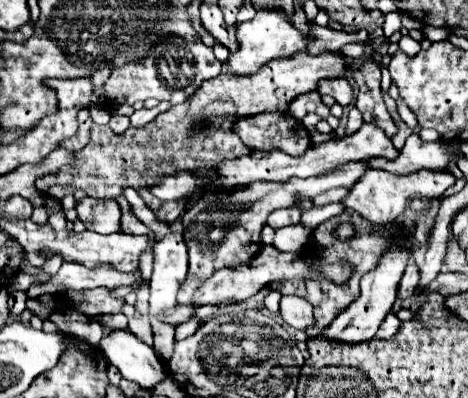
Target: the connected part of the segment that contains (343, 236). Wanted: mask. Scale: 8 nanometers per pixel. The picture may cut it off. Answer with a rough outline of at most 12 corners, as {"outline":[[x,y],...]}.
{"outline":[[343,222],[333,230],[335,238],[351,240],[355,236],[355,226]]}

